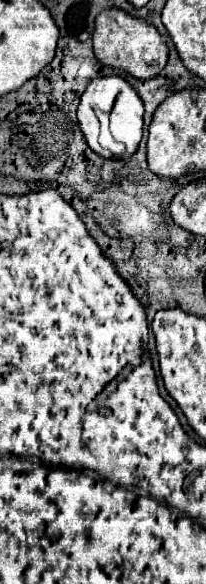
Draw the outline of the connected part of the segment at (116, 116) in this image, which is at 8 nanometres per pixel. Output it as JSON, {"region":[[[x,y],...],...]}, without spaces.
{"region":[[[122,79],[122,91],[118,93],[114,107],[110,111],[110,131],[116,141],[122,141],[126,145],[124,157],[130,157],[142,139],[142,127],[144,127],[144,103],[138,95],[138,91]]]}

